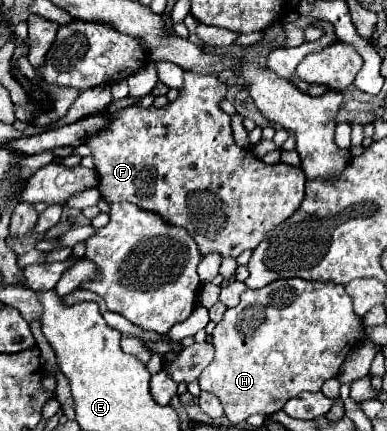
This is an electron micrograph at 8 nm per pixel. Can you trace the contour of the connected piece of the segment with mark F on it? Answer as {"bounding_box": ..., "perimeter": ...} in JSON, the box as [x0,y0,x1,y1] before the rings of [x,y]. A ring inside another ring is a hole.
{"bounding_box":[88,71,306,257],"perimeter":[[[184,71],[184,89],[180,93],[180,97],[174,101],[174,103],[168,103],[166,107],[162,109],[156,109],[156,107],[148,107],[148,109],[142,109],[138,105],[132,105],[132,107],[124,107],[120,109],[118,113],[114,113],[110,125],[98,133],[98,135],[92,135],[88,137],[88,145],[92,147],[92,157],[96,161],[96,171],[100,175],[100,189],[104,193],[104,197],[112,203],[118,203],[118,201],[128,201],[128,203],[134,203],[138,205],[140,209],[146,209],[146,211],[152,211],[156,215],[160,215],[164,221],[168,221],[170,225],[176,225],[176,227],[184,227],[188,231],[188,235],[192,235],[192,239],[196,241],[198,249],[202,255],[208,255],[208,253],[220,253],[222,257],[238,257],[242,251],[248,251],[248,249],[256,249],[256,245],[266,237],[266,233],[270,229],[274,229],[278,223],[286,221],[302,203],[304,199],[304,183],[306,183],[306,175],[302,173],[300,167],[292,167],[292,165],[286,165],[286,163],[276,163],[276,165],[266,165],[262,159],[258,157],[248,157],[250,155],[250,149],[242,149],[236,145],[234,137],[232,137],[232,129],[230,129],[230,115],[226,115],[222,109],[220,109],[220,101],[226,97],[226,85],[218,81],[218,75],[198,75],[198,73],[192,73],[192,71]]]}

